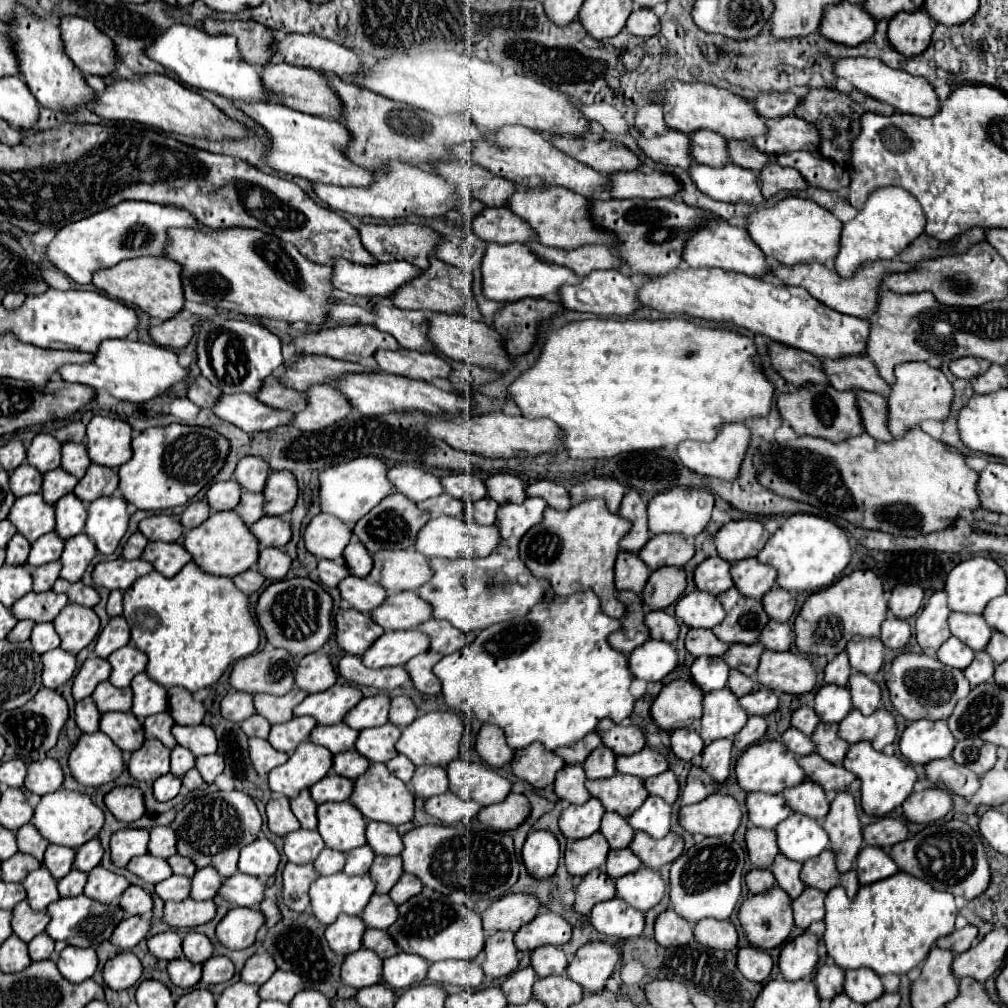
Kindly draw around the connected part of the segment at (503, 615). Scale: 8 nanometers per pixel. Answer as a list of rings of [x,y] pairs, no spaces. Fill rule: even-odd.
[[[499,545],[483,559],[431,559],[429,563],[433,577],[419,589],[419,595],[431,603],[435,619],[445,619],[463,633],[523,615],[539,601],[545,601],[547,595],[553,595],[549,581],[533,577],[521,561],[519,551],[505,545]]]

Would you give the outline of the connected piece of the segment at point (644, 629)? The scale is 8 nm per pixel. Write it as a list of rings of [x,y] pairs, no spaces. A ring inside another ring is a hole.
[[[619,591],[619,599],[627,605],[627,615],[623,619],[623,627],[613,633],[609,643],[613,649],[629,655],[635,647],[643,645],[649,639],[649,627],[645,625],[645,609],[641,595],[633,591]]]

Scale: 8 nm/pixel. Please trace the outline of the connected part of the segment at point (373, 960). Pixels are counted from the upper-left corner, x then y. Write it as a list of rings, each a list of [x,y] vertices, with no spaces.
[[[359,949],[349,953],[341,965],[343,983],[363,989],[377,985],[383,979],[383,959],[371,949]]]

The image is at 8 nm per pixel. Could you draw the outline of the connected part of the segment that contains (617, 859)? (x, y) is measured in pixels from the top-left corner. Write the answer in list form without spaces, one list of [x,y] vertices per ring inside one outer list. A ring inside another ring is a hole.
[[[627,847],[627,849],[611,849],[607,857],[607,873],[613,879],[619,879],[631,871],[637,871],[641,867],[641,859]]]

